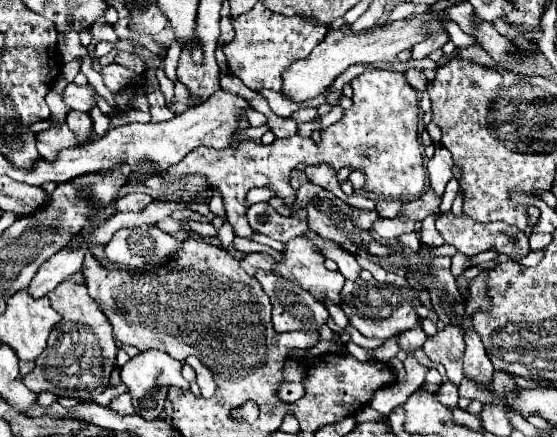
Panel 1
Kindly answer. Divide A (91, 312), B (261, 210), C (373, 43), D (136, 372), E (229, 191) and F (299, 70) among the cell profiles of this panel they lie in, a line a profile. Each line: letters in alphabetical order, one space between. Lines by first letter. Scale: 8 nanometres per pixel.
A
B
C F
D
E

